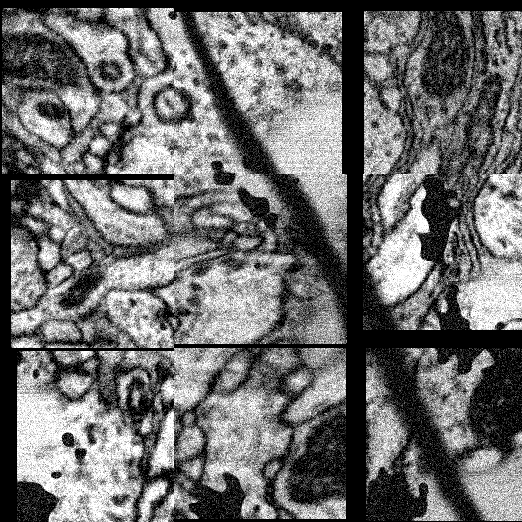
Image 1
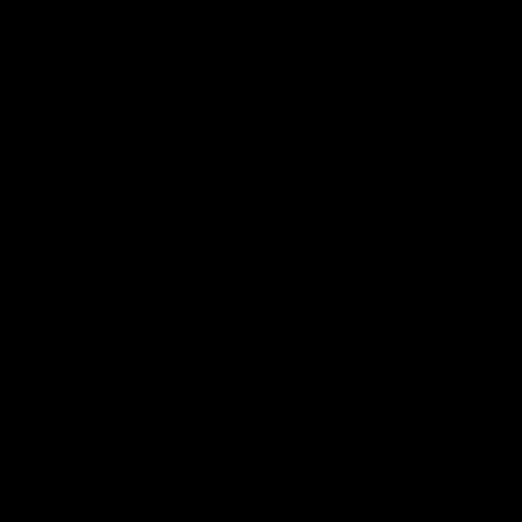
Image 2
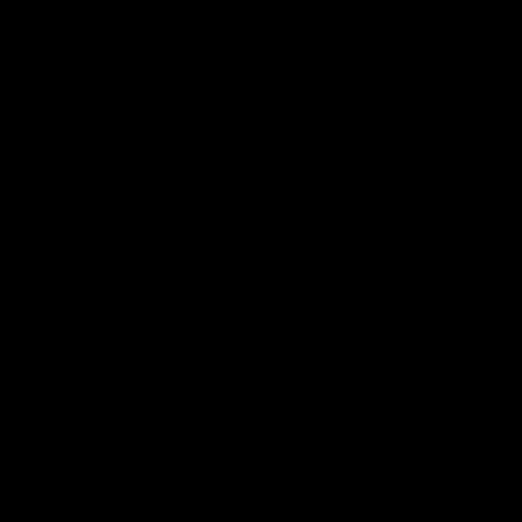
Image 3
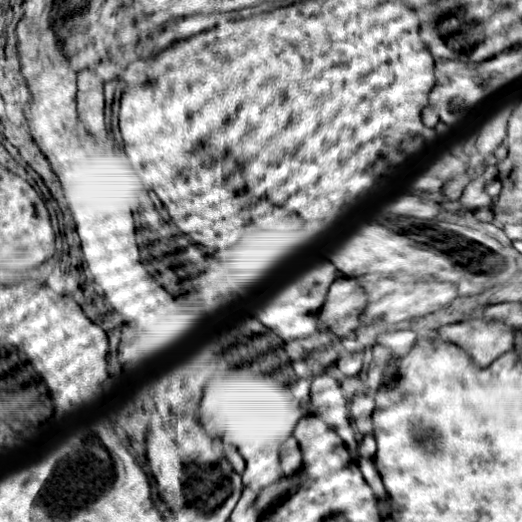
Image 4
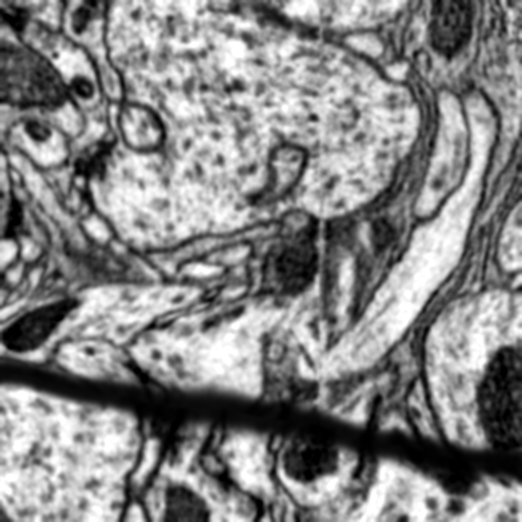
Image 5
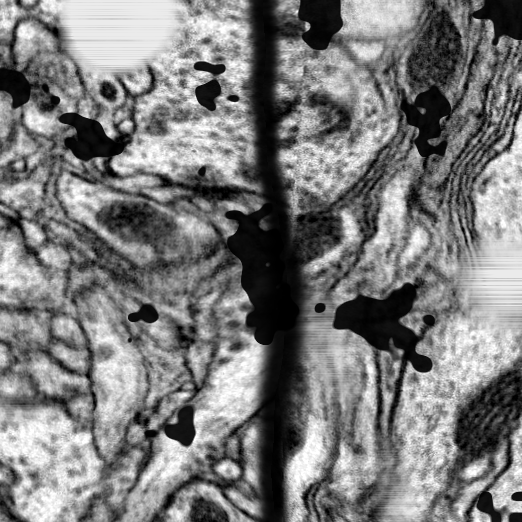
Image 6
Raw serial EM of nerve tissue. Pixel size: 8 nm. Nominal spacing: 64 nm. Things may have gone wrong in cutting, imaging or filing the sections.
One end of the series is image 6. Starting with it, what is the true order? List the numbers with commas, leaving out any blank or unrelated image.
6, 1, 5, 4

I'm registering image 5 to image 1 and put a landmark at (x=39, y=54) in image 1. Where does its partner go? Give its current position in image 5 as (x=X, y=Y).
(x=20, y=73)

